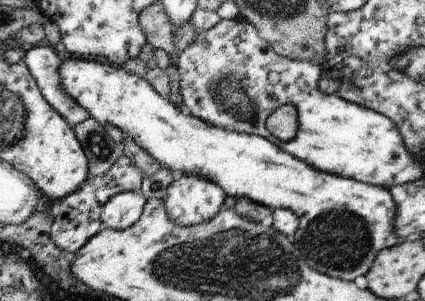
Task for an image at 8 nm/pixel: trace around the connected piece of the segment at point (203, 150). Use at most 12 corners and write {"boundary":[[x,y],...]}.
{"boundary":[[68,58],[63,90],[175,176],[299,219],[305,262],[365,277],[397,204],[265,137],[180,112],[144,78]]}

